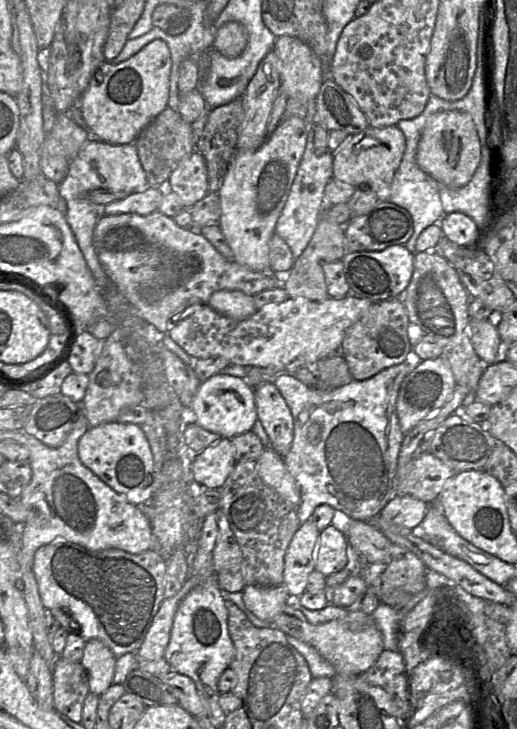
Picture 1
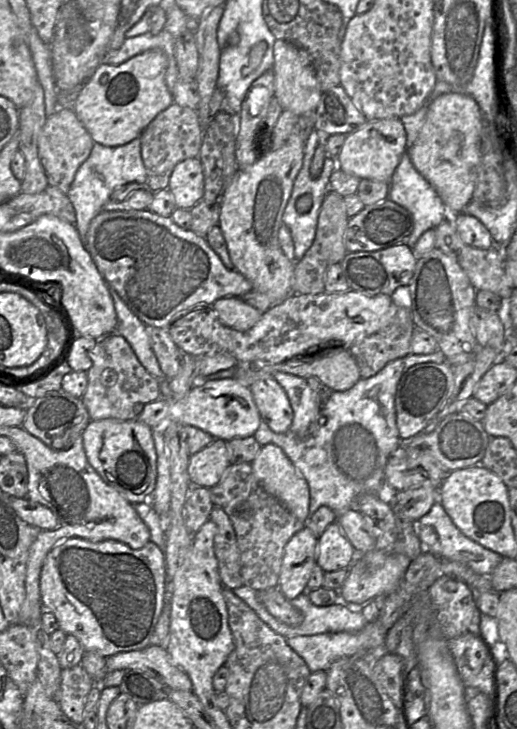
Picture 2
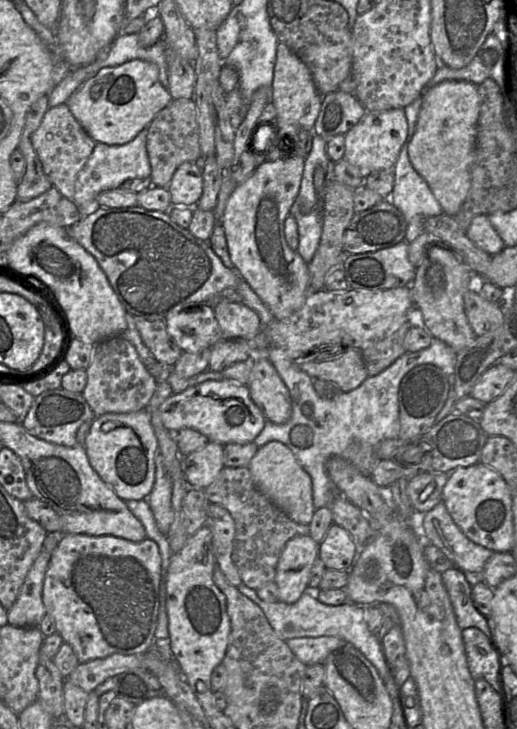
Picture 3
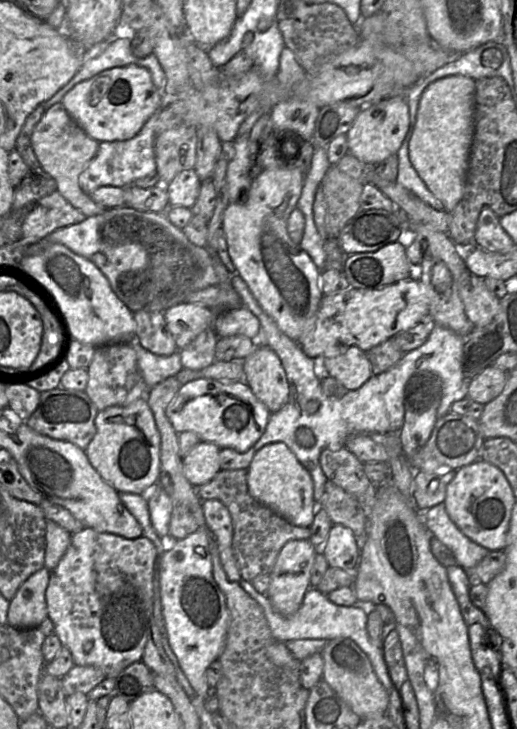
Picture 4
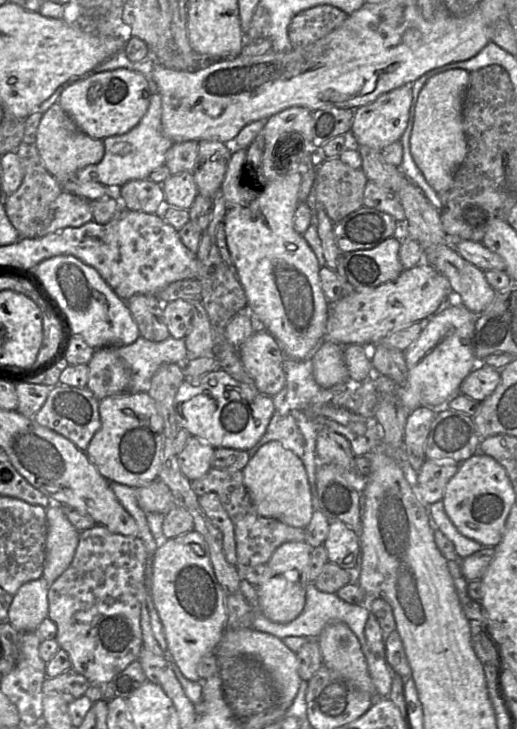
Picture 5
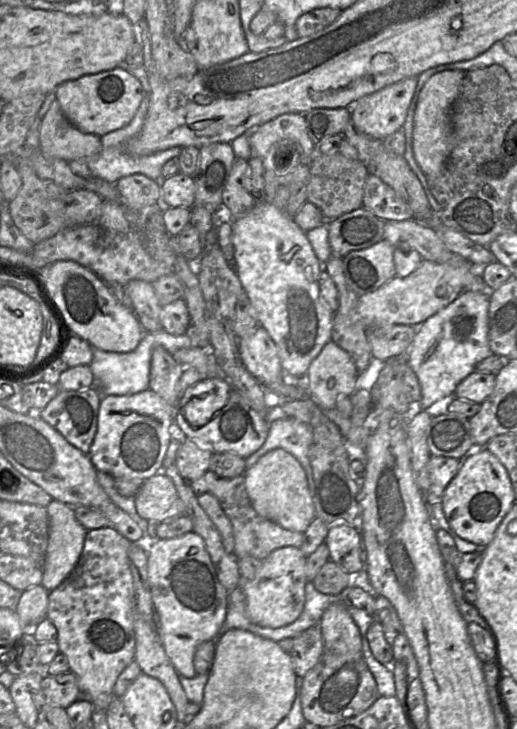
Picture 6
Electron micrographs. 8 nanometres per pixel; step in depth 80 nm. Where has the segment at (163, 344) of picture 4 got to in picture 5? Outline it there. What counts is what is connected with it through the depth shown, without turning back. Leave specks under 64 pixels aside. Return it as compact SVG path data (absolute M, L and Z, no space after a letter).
M137 294L126 303L137 323L141 337L153 342L160 342L170 337L163 317L163 303L156 295Z

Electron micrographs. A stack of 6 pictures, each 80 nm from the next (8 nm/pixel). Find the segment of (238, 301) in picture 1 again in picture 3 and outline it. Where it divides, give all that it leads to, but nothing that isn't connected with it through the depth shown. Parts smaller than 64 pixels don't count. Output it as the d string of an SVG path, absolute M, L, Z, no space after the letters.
M221 300L213 309L226 339L253 340L262 329L258 314L243 303Z

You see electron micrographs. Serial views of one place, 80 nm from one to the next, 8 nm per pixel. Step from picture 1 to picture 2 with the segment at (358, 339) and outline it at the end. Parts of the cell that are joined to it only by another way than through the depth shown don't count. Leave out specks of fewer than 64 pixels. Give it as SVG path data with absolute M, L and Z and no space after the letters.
M398 306L396 314L386 327L375 334L365 337L360 342L354 342L349 351L357 362L361 378L372 377L389 362L411 354L411 339L414 327L411 309Z

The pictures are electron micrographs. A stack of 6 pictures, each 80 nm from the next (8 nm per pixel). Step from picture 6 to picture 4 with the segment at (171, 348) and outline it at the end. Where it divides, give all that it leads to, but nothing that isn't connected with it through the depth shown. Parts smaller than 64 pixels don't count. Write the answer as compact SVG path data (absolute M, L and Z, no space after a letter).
M138 342L132 343L132 346L136 352L139 370L149 390L165 379L176 376L183 369L179 351L169 356L159 356L147 351Z

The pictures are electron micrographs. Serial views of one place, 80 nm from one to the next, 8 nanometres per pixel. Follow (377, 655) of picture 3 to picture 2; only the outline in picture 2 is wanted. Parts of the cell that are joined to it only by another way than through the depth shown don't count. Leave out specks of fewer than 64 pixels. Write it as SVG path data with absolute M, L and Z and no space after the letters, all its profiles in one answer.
M243 585L233 590L234 594L242 599L251 609L253 609L264 623L286 639L295 636L309 636L327 632L357 632L366 625L367 621L361 612L352 612L343 604L335 603L325 607L314 605L307 596L310 591L312 590L305 587L303 593L292 600L289 600L290 603L303 615L303 621L300 625L289 626L278 621L268 612L264 604L260 601L258 593L254 589Z

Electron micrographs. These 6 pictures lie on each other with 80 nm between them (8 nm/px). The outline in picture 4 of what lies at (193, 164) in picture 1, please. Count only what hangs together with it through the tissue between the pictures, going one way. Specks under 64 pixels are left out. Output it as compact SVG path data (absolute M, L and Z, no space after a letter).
M195 169L179 172L171 182L163 184L170 206L192 208L199 196L201 183Z

